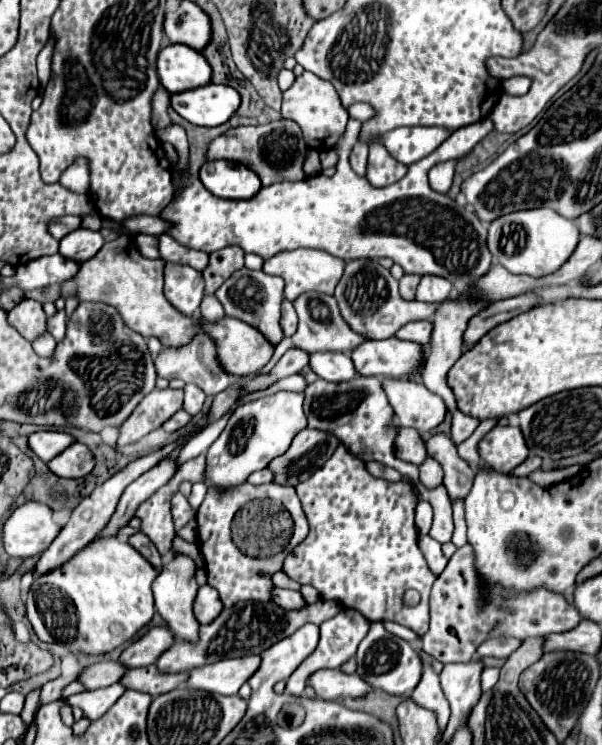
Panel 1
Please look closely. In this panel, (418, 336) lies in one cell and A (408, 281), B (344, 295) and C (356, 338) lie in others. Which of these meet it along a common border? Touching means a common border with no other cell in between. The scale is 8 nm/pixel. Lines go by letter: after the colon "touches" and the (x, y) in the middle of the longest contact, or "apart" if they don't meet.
A: apart
B: touches (411, 322)
C: apart

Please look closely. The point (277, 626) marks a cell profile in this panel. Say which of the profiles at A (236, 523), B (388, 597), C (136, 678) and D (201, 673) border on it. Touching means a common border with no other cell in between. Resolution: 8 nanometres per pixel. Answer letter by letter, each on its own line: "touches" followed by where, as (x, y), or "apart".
A: touches (248, 600)
B: touches (333, 600)
C: touches (169, 673)
D: touches (223, 658)

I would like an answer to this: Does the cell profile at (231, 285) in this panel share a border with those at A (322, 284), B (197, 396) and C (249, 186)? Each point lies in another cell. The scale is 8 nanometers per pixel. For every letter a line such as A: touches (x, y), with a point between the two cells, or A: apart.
A: touches (280, 278)
B: apart
C: apart

